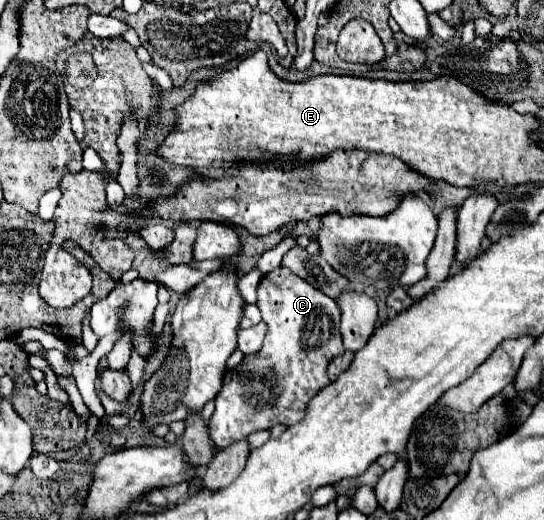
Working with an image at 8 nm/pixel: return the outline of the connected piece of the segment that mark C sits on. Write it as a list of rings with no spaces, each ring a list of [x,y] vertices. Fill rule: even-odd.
[[[276,267],[268,275],[262,277],[258,285],[258,309],[262,311],[262,321],[266,323],[266,339],[258,353],[244,357],[244,361],[232,369],[226,371],[222,379],[222,389],[216,395],[216,411],[210,417],[210,435],[216,447],[224,449],[232,445],[234,441],[258,431],[258,429],[270,429],[278,423],[282,425],[294,425],[304,417],[304,409],[308,401],[330,383],[326,365],[336,353],[344,353],[342,337],[340,337],[340,309],[334,299],[320,293],[314,285],[308,281],[296,277],[286,267]]]

